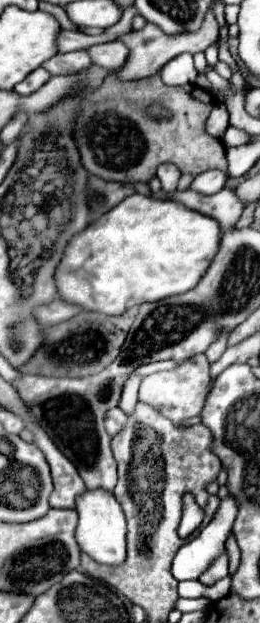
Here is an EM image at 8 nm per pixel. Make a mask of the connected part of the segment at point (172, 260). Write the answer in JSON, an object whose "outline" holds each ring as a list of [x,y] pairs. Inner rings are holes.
{"outline":[[[135,193],[71,239],[71,245],[67,245],[67,251],[55,273],[59,295],[61,299],[71,301],[87,311],[99,311],[105,315],[121,315],[133,305],[179,295],[195,287],[205,275],[219,251],[221,235],[223,231],[213,217],[199,215],[199,211],[187,209],[177,201],[163,201]]]}

